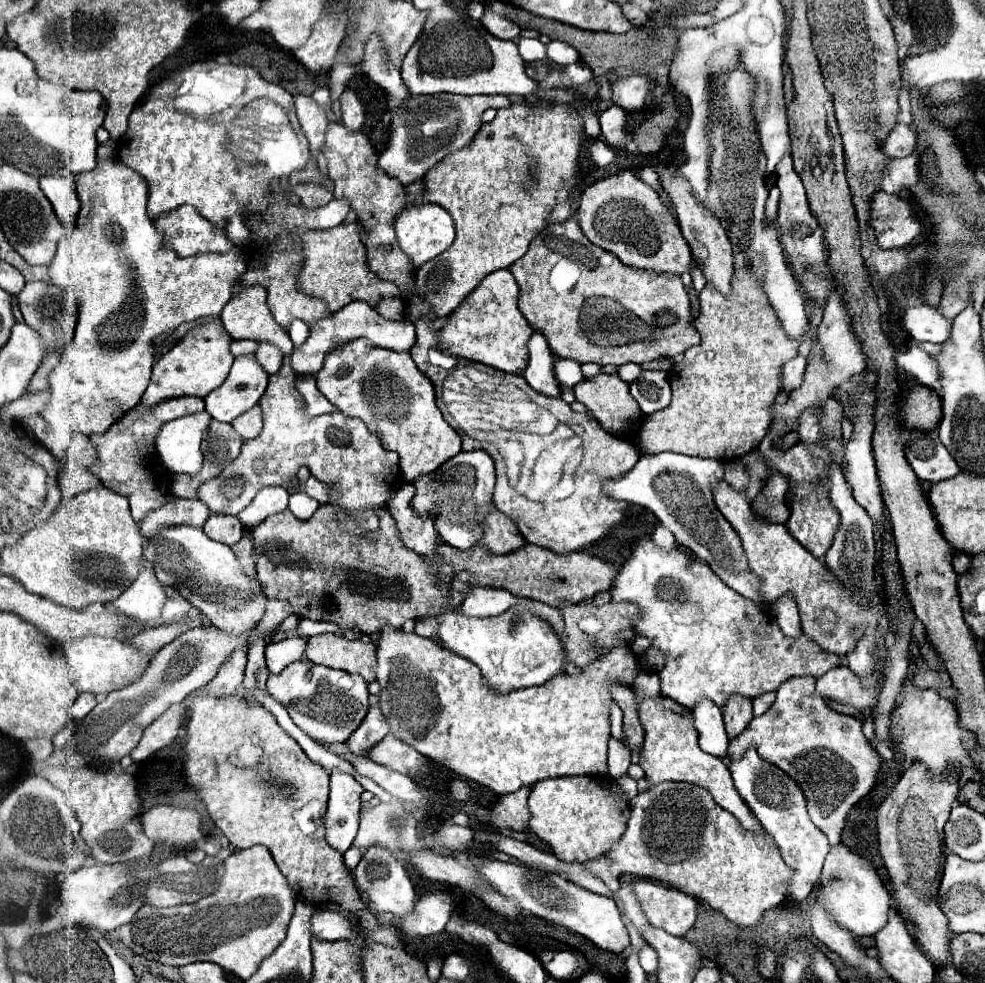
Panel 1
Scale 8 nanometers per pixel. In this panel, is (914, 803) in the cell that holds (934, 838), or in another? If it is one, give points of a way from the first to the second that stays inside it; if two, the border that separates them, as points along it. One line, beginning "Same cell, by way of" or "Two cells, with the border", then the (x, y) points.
Same cell, by way of (923, 819)

